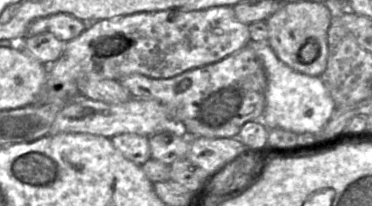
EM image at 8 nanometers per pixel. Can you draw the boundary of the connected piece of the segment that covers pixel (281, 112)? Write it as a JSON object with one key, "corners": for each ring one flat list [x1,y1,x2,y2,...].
{"corners":[[251,40,248,45,261,60,267,77,265,109,261,118,266,127,281,128,298,135,319,133,336,108,321,78,299,73,284,64,268,42]]}

